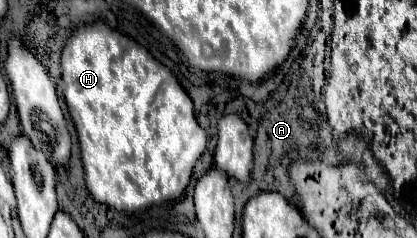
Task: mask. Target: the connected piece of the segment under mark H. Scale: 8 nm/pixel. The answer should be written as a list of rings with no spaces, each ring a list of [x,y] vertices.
[[[94,22],[90,26],[80,26],[76,28],[64,50],[62,50],[62,80],[64,80],[64,98],[66,98],[66,104],[68,104],[68,110],[70,110],[70,116],[74,120],[74,126],[76,126],[76,132],[78,132],[78,140],[80,140],[80,150],[82,150],[82,162],[86,162],[86,186],[90,190],[90,194],[94,196],[96,202],[100,204],[106,204],[108,208],[114,208],[118,212],[136,212],[140,208],[150,208],[150,206],[158,206],[162,202],[170,202],[170,200],[178,200],[188,182],[190,182],[190,176],[192,176],[192,170],[198,162],[198,158],[202,156],[202,152],[206,150],[206,134],[204,130],[198,126],[196,122],[196,116],[194,116],[194,106],[192,106],[192,100],[190,96],[184,92],[184,88],[178,84],[178,80],[174,78],[174,74],[162,66],[158,60],[154,60],[142,46],[138,46],[136,42],[132,42],[128,36],[108,28],[104,22]]]

